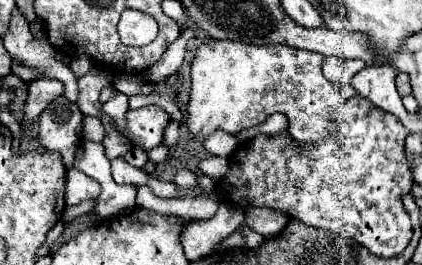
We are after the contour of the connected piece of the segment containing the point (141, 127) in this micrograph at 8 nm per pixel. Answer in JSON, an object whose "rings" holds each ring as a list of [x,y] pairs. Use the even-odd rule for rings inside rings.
{"rings":[[[143,106],[137,110],[127,110],[125,114],[125,138],[143,150],[151,150],[163,142],[165,128],[169,124],[169,114],[161,106]]]}

